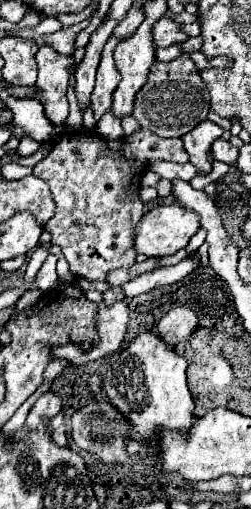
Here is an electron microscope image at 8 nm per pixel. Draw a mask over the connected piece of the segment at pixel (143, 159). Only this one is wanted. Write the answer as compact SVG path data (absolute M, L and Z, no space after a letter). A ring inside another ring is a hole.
M145 129L119 141L103 139L97 133L91 133L87 139L87 133L71 131L35 165L33 175L49 185L57 205L55 215L43 229L51 233L51 243L61 247L73 275L103 281L105 273L135 263L135 225L143 217L143 203L137 197L139 173L143 175L143 169L155 159L185 163L183 141L177 137L155 137Z

